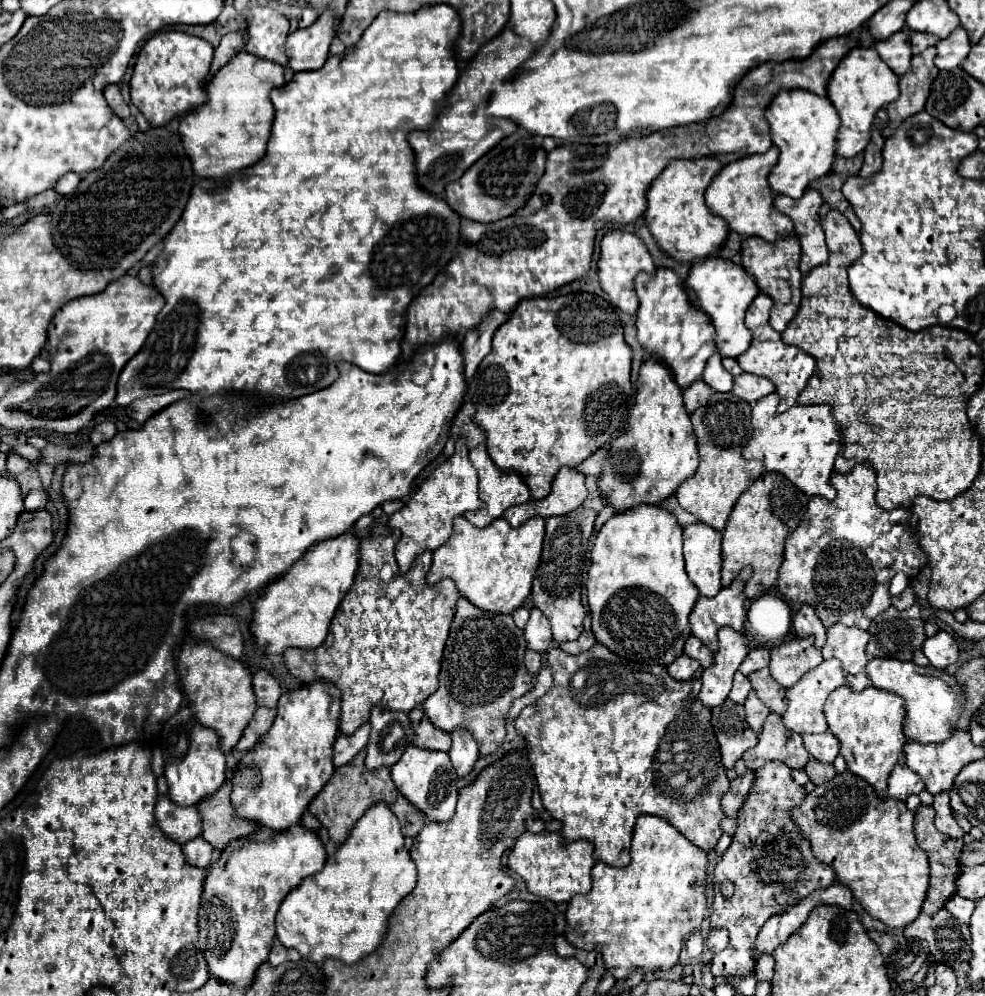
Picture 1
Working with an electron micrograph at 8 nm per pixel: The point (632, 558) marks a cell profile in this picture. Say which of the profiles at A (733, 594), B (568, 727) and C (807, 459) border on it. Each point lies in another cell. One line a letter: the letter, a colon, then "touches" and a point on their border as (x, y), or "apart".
A: touches (690, 613)
B: touches (627, 658)
C: apart

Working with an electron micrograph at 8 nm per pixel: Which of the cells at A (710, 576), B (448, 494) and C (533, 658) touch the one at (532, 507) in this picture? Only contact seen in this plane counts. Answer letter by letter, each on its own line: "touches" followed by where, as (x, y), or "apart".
A: apart
B: apart
C: apart

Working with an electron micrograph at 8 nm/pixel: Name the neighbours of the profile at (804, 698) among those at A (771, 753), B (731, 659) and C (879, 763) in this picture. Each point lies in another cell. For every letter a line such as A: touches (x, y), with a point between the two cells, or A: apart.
A: touches (788, 727)
B: apart
C: touches (825, 702)

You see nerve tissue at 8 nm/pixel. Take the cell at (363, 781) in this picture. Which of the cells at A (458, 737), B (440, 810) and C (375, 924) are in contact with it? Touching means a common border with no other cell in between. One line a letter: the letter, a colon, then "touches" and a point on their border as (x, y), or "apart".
A: apart
B: touches (406, 798)
C: touches (365, 811)

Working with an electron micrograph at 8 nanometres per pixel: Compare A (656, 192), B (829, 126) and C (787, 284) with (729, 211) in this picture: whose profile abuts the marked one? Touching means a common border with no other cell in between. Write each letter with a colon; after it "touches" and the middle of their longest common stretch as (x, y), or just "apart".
A: touches (707, 204)
B: touches (773, 168)
C: touches (766, 239)

